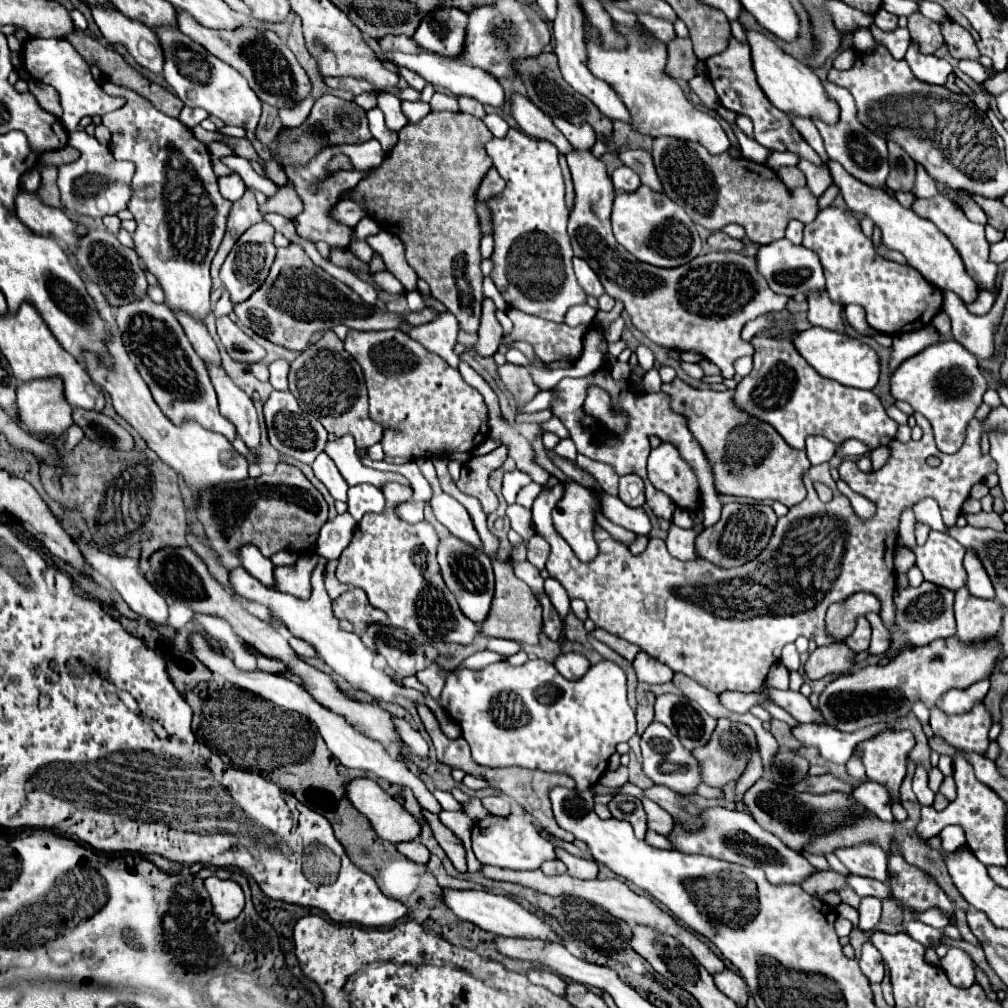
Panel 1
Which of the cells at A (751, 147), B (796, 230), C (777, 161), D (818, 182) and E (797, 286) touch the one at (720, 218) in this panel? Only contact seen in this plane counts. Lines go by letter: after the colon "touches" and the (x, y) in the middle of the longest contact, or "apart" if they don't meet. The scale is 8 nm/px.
A: touches (752, 160)
B: touches (788, 222)
C: touches (770, 167)
D: touches (810, 192)
E: touches (772, 241)

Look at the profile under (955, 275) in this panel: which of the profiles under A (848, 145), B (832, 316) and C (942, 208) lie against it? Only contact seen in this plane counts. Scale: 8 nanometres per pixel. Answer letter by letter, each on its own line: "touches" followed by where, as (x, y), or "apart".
A: touches (853, 176)
B: apart
C: touches (951, 243)

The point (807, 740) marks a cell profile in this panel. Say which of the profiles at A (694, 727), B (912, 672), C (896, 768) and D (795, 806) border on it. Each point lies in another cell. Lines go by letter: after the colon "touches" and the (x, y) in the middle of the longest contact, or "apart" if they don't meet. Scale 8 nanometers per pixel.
A: apart
B: touches (856, 730)
C: touches (869, 738)
D: apart

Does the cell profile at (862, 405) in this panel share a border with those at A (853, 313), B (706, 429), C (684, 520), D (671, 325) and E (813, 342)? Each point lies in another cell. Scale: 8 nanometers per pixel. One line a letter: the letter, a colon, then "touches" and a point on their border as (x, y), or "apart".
A: apart
B: touches (764, 422)
C: apart
D: touches (753, 348)
E: touches (821, 374)

